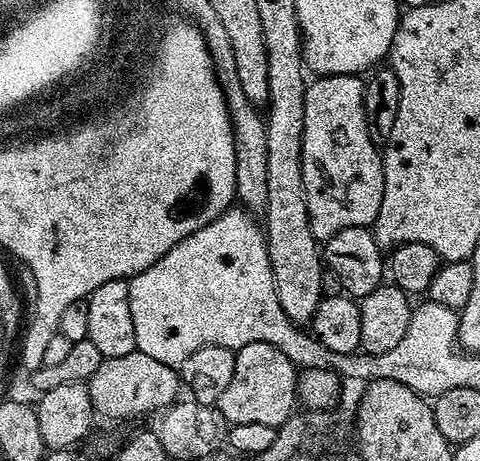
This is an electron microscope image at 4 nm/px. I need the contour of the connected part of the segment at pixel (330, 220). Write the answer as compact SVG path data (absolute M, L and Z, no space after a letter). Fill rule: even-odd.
M320 75L308 82L303 176L315 239L326 241L343 229L374 224L384 197L383 156L372 138L367 121L365 83L359 75Z

